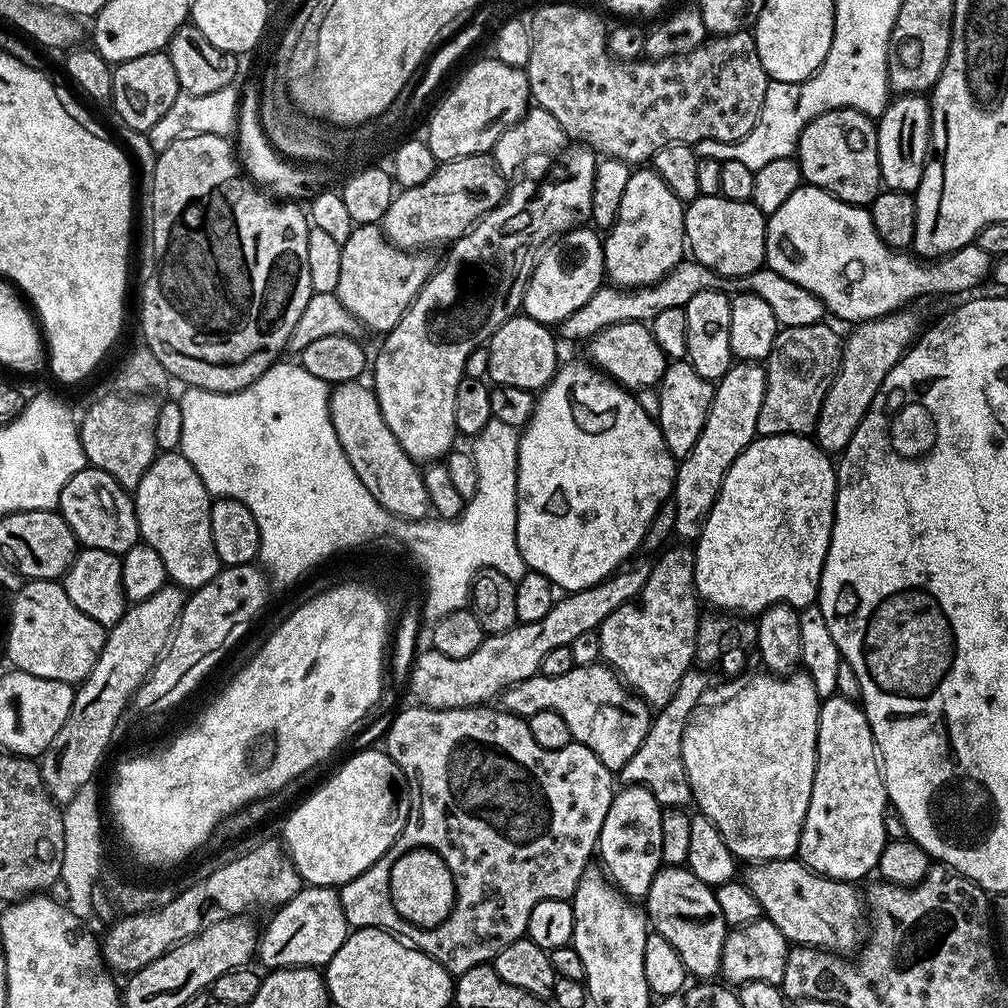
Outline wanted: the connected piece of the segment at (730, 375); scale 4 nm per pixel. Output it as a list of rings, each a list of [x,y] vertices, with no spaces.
[[[736,362],[722,379],[715,381],[710,414],[706,414],[706,426],[702,426],[702,434],[698,434],[698,442],[694,442],[690,454],[683,456],[677,463],[676,480],[672,483],[670,502],[676,507],[675,535],[684,539],[681,541],[695,542],[699,540],[706,518],[722,490],[726,470],[730,470],[730,466],[734,466],[734,458],[738,458],[738,454],[742,454],[742,450],[746,450],[746,446],[756,439],[758,410],[762,410],[762,398],[766,394],[767,377],[768,374],[763,363]]]

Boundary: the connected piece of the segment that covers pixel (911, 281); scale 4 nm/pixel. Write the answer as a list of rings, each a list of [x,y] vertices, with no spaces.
[[[801,183],[798,190],[794,190],[794,194],[790,194],[790,198],[786,198],[786,202],[782,202],[782,206],[778,206],[778,210],[774,210],[767,217],[768,229],[766,230],[766,250],[764,251],[764,259],[767,267],[774,269],[778,274],[782,274],[782,278],[790,278],[790,282],[798,282],[798,286],[810,290],[810,294],[814,294],[824,304],[825,309],[829,313],[832,312],[840,320],[852,320],[851,322],[859,322],[861,320],[876,320],[879,316],[888,316],[892,312],[898,312],[909,307],[911,300],[916,300],[919,296],[956,296],[959,292],[968,292],[971,288],[979,286],[983,280],[989,279],[994,257],[986,254],[986,250],[982,250],[982,246],[978,246],[975,242],[962,246],[958,250],[954,250],[948,256],[939,258],[917,258],[911,251],[891,248],[886,246],[886,242],[882,242],[882,238],[878,238],[878,230],[874,230],[874,222],[872,221],[872,213],[867,207],[859,204],[847,204],[842,202],[834,194],[830,194],[826,190],[822,190],[813,184]]]

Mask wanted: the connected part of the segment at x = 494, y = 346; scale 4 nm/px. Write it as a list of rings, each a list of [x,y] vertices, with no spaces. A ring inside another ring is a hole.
[[[523,314],[511,316],[502,322],[502,326],[498,326],[486,345],[490,358],[487,379],[493,385],[518,386],[518,390],[539,393],[556,376],[556,344],[557,337],[549,325],[539,324],[534,318]]]

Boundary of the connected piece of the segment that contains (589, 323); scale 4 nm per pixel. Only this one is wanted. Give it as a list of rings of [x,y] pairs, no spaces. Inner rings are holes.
[[[685,258],[670,274],[666,274],[649,288],[625,290],[615,286],[601,286],[590,298],[590,302],[586,302],[574,314],[570,314],[570,318],[566,318],[560,323],[558,336],[561,341],[581,340],[581,342],[587,342],[602,330],[615,324],[631,320],[651,322],[655,316],[662,314],[662,310],[683,308],[690,302],[690,298],[694,298],[694,294],[702,294],[702,290],[711,288],[724,290],[729,287],[727,284],[730,284],[729,277],[720,276],[717,272],[711,272],[706,266],[702,266],[698,261]]]

